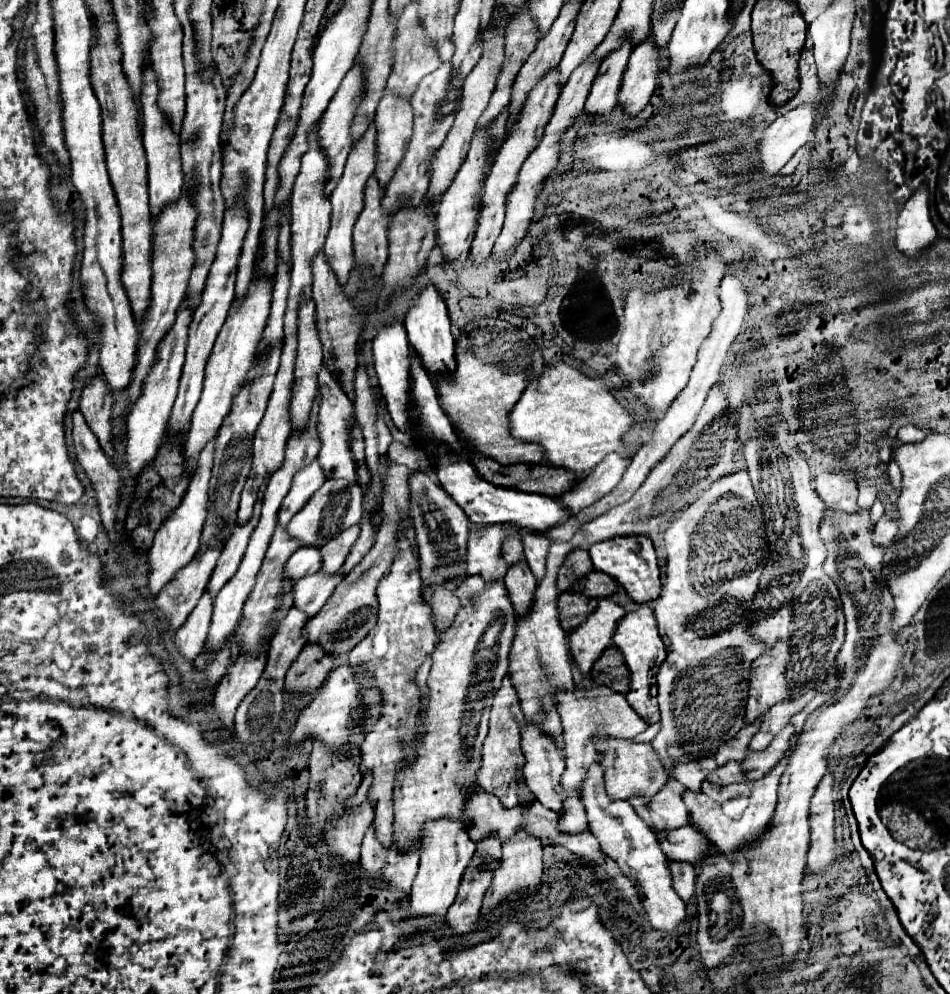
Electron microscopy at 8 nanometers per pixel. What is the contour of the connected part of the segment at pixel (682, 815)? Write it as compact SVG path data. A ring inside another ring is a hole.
M670 778L658 790L658 794L652 796L648 802L644 802L644 798L630 798L628 802L634 806L640 818L652 830L656 830L656 834L662 834L690 824L688 820L690 816L682 800L682 792L684 792L684 786L680 786L680 782Z

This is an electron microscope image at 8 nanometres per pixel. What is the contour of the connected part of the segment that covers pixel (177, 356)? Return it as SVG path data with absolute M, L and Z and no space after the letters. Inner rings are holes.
M180 304L176 322L172 324L172 330L168 330L168 334L164 336L164 342L160 344L160 354L156 356L156 366L154 366L152 374L148 374L148 382L144 382L142 396L138 398L136 406L132 406L132 412L128 414L126 464L134 474L138 474L148 462L152 462L156 458L156 452L162 444L162 436L164 436L166 424L170 420L170 410L172 410L176 394L178 394L178 382L182 376L184 358L186 358L190 322L192 322L192 314L188 314L188 310L184 310L184 304Z

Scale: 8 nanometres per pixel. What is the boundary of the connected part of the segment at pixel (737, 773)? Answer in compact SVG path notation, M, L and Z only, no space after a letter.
M726 762L716 772L712 772L706 780L716 786L726 786L726 784L734 784L734 782L746 782L746 776L740 768L740 762Z

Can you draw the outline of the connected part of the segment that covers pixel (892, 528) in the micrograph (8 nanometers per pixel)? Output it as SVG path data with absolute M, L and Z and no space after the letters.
M882 516L882 520L874 528L872 542L880 548L888 548L892 544L894 536L896 536L896 520L892 520L888 516Z

